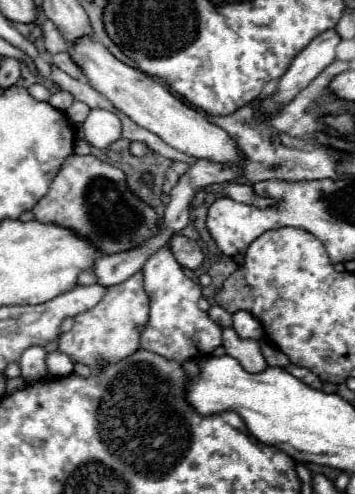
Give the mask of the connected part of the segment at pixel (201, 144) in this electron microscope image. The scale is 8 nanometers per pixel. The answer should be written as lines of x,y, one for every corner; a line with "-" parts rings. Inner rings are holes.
81,36
75,42
71,42
69,56
83,72
83,78
97,92
101,92
105,98
111,100
111,104
117,110
127,114
139,126
157,134
169,146
173,146
181,152
187,152
195,158
207,158
207,160
215,160
219,164
223,164
223,162
237,164
239,162
239,148
235,148
235,144
231,144
231,138
227,136
227,132
223,132
223,128
207,122
207,118
201,112
185,106
177,96
173,96
165,86
157,84
151,76
119,62
95,38

